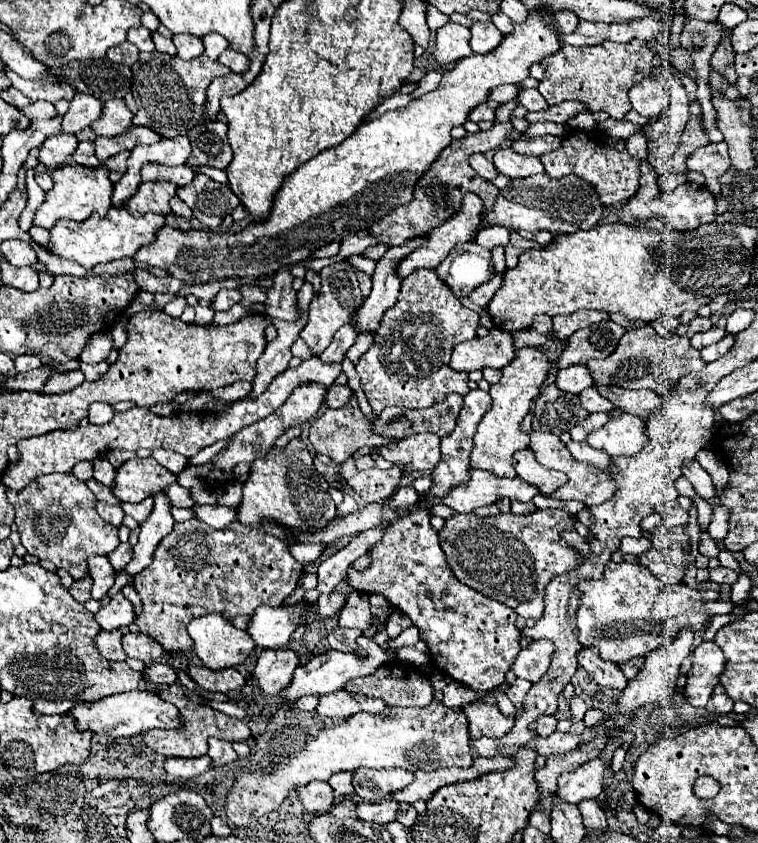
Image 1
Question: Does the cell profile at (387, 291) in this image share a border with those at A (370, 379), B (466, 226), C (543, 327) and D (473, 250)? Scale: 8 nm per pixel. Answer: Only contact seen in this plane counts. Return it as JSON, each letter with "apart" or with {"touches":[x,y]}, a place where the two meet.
{"A":{"touches":[393,304]},"B":{"touches":[405,256]},"C":"apart","D":"apart"}

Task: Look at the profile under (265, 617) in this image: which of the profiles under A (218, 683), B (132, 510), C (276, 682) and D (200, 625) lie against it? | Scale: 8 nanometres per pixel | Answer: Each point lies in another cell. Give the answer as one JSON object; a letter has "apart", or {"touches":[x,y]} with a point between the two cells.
{"A":"apart","B":"apart","C":{"touches":[274,648]},"D":{"touches":[250,637]}}

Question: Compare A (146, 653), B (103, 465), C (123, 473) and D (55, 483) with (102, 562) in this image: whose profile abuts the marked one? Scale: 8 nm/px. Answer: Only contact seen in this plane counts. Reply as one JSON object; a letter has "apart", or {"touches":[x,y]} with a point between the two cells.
{"A":"apart","B":"apart","C":"apart","D":{"touches":[90,557]}}

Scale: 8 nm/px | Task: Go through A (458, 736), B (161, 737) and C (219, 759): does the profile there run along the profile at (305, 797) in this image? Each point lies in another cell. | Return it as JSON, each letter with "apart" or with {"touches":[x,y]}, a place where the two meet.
{"A":{"touches":[311,781]},"B":"apart","C":"apart"}

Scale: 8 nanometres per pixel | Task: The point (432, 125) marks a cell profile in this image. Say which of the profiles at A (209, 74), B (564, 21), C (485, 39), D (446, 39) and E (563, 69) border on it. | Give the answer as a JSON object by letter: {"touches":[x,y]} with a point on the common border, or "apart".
{"A":"apart","B":{"touches":[552,25]},"C":{"touches":[490,51]},"D":{"touches":[463,57]},"E":{"touches":[549,54]}}

